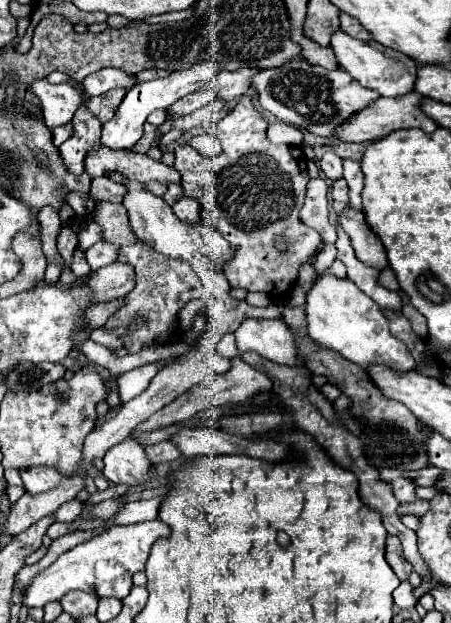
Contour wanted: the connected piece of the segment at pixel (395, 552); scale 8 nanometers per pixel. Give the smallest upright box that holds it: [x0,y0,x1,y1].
[387,536,413,580]

